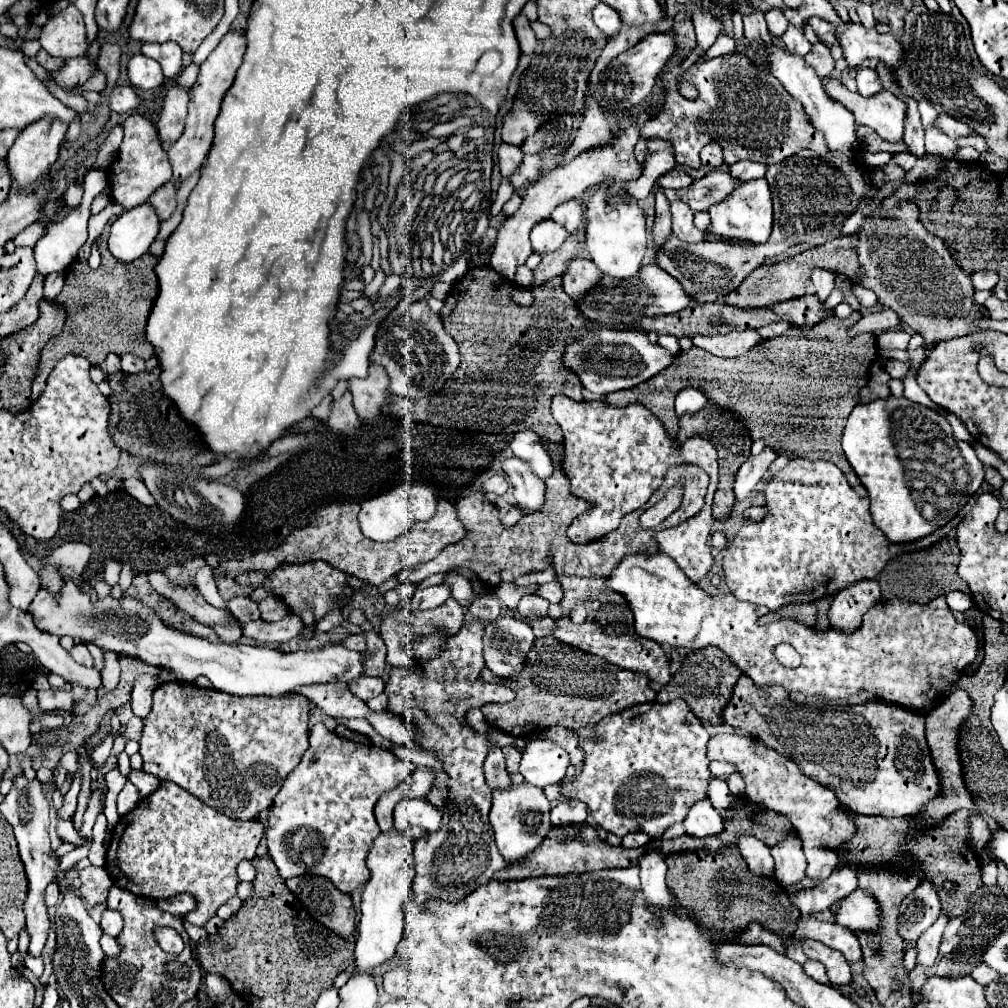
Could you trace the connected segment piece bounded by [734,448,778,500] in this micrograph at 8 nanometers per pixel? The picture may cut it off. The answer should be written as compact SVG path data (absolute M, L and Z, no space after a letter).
M764 448L762 454L758 454L756 458L748 458L738 474L736 474L736 480L734 480L734 494L736 494L736 500L744 500L752 494L754 486L760 482L760 478L766 474L768 466L776 460L776 452L772 448Z

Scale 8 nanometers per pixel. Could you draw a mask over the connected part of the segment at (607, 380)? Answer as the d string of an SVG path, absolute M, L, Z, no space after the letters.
M598 328L598 330L586 330L582 338L570 346L566 346L564 362L566 368L574 370L578 378L582 380L584 388L606 396L616 390L634 388L666 366L672 364L672 354L668 354L660 344L652 344L644 332L638 330L614 330L614 328Z

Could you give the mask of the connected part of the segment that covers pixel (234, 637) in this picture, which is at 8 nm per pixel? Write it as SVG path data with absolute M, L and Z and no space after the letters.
M214 626L214 630L220 636L220 640L228 642L228 644L238 642L242 638L242 630L238 626Z

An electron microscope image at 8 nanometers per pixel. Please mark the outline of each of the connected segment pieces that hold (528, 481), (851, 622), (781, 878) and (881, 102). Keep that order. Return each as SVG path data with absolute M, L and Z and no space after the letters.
M510 458L502 464L502 470L514 488L514 498L522 510L522 516L534 514L544 508L546 486L544 482L540 482L540 478L536 478L536 474L532 474L532 470L528 470L528 466L524 466L524 462Z
M864 578L848 588L836 592L830 602L830 624L838 630L854 630L860 626L860 618L880 600L880 586L876 580Z
M788 836L780 840L772 848L772 856L776 862L776 880L784 888L792 888L794 884L806 878L806 856L802 852L802 842L796 836Z
M824 78L824 90L828 96L842 102L854 116L858 124L864 124L888 142L900 142L904 136L906 122L906 102L888 90L880 90L872 98L864 98L858 92L850 92L840 80Z

